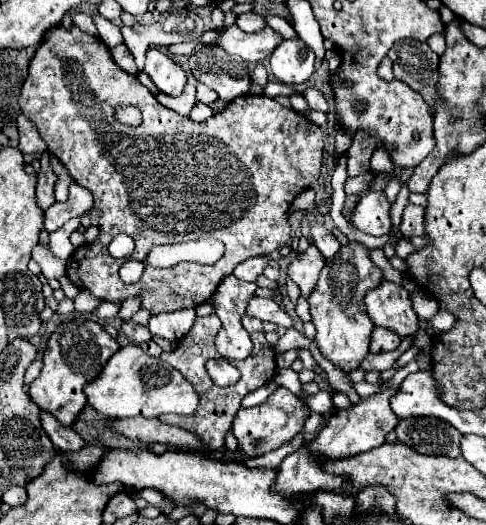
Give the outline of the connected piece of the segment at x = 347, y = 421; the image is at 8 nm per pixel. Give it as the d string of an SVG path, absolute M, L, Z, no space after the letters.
M383 390L377 396L363 398L353 408L339 408L335 416L329 416L325 428L309 442L303 442L301 448L293 454L289 454L277 474L277 492L285 492L285 496L305 496L305 492L319 492L321 488L341 488L347 482L347 476L329 474L323 470L323 464L329 460L345 460L351 456L357 456L361 452L369 452L385 442L385 436L397 426L399 418L389 408L389 398L397 390Z

